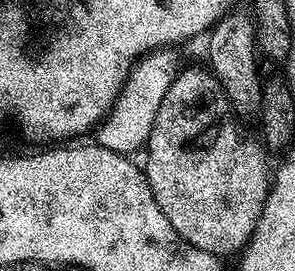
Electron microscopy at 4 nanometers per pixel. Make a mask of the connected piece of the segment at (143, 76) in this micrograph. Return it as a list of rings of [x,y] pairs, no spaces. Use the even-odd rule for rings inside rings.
[[[171,47],[156,48],[139,57],[131,65],[107,118],[98,126],[96,132],[98,135],[95,137],[102,147],[119,154],[131,155],[134,154],[133,151],[140,146],[142,148],[148,142],[159,106],[179,70],[179,62],[177,63],[177,55],[174,51],[176,50]]]

